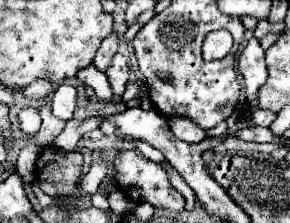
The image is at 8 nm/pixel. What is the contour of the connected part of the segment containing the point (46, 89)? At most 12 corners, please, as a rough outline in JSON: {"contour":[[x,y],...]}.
{"contour":[[37,80],[21,94],[29,100],[45,100],[53,94],[49,80]]}

